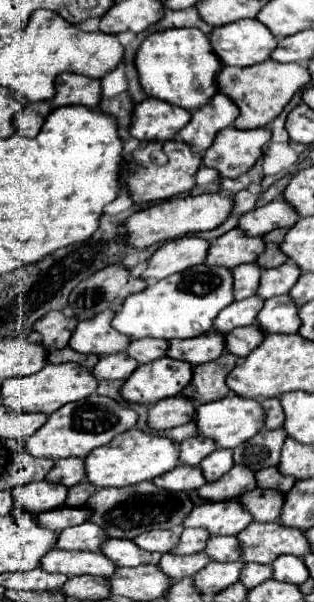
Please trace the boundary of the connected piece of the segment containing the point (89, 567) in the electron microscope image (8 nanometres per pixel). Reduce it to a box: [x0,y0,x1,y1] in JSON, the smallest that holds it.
[41,548,115,576]

